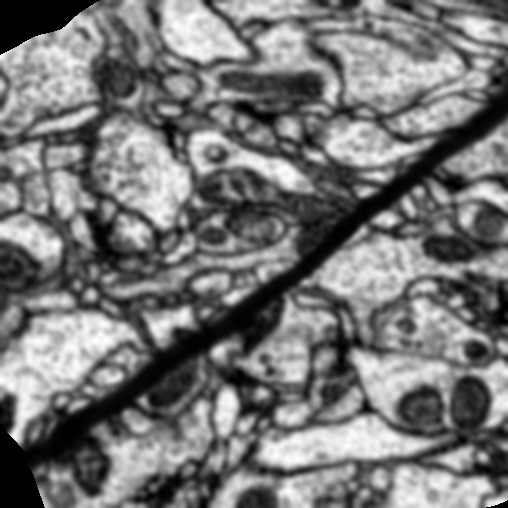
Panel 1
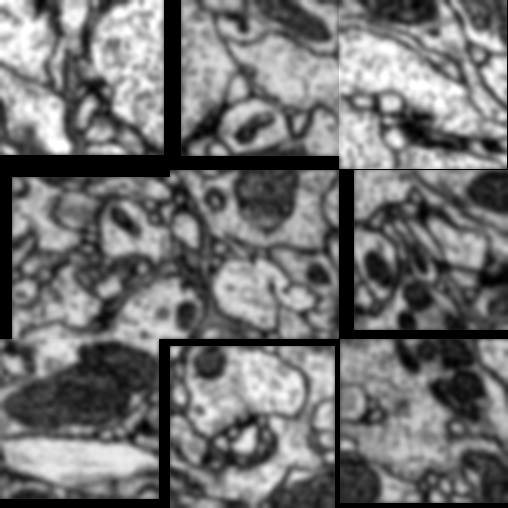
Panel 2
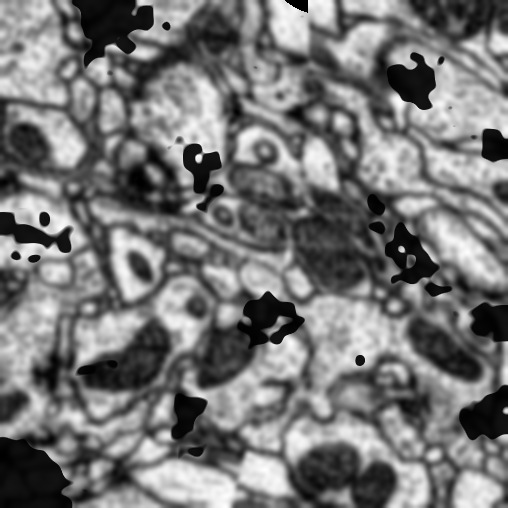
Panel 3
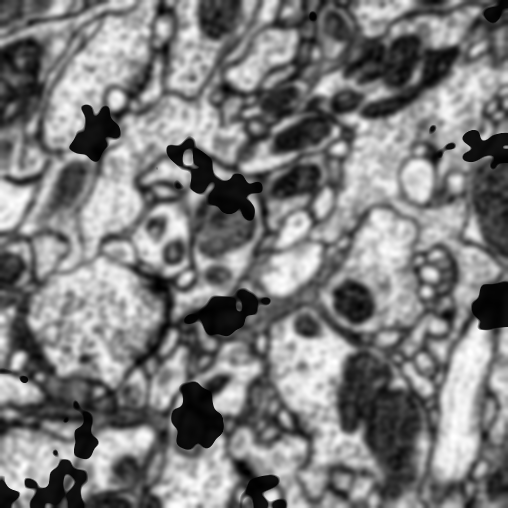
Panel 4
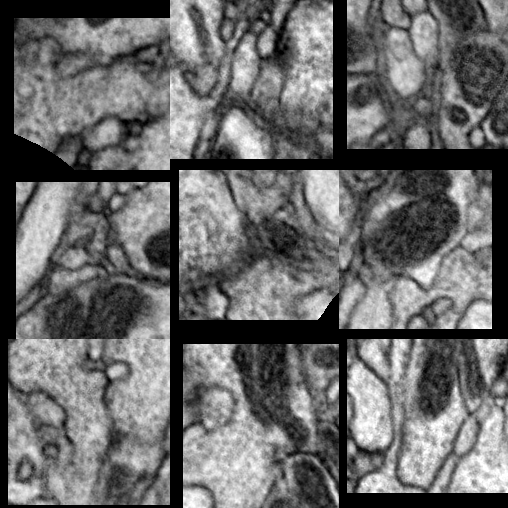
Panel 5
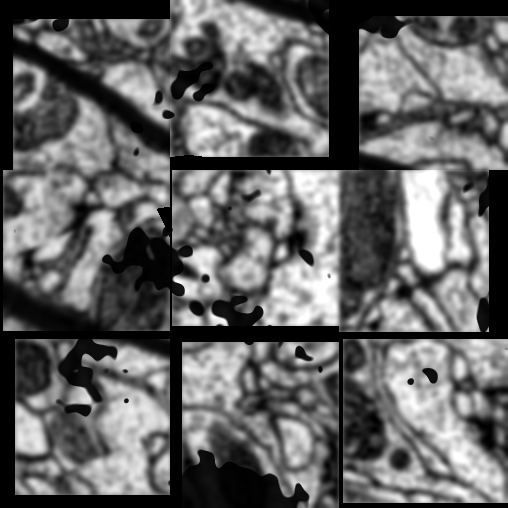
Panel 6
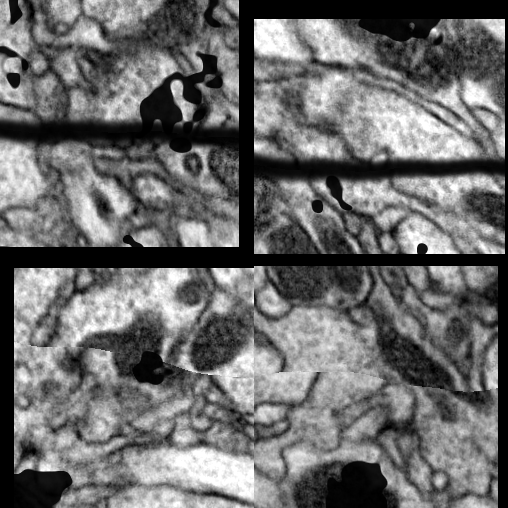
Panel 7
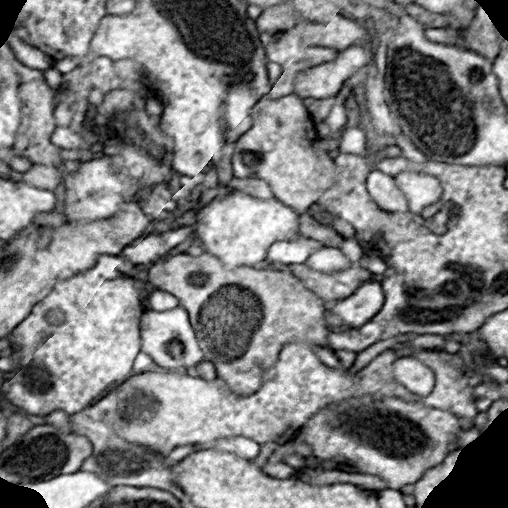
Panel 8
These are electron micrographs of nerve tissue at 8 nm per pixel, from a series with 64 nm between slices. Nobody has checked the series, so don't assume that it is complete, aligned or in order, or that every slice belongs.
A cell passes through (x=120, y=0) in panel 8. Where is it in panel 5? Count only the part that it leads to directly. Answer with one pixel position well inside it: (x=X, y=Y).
(x=49, y=50)

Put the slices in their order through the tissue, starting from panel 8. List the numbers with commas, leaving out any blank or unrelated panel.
8, 6, 2, 4, 5, 7, 3, 1

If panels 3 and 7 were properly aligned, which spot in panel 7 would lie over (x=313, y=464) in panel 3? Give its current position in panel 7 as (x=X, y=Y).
(x=318, y=484)

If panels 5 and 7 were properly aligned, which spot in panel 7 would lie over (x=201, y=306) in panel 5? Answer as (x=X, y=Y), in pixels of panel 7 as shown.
(x=79, y=42)

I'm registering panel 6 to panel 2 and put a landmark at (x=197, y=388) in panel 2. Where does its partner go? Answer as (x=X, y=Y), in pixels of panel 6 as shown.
(x=33, y=187)

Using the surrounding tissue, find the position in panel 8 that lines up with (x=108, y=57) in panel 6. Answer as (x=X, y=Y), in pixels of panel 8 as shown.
(x=197, y=218)

